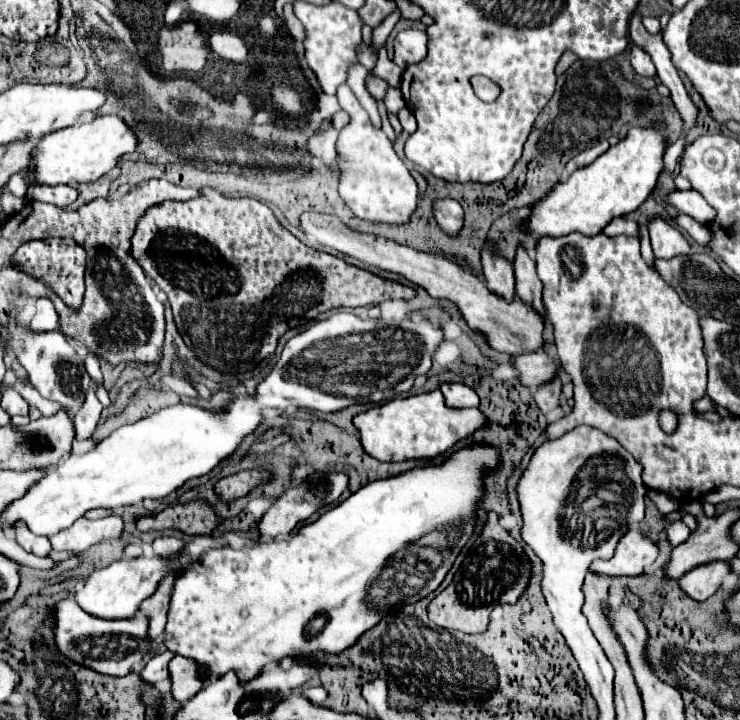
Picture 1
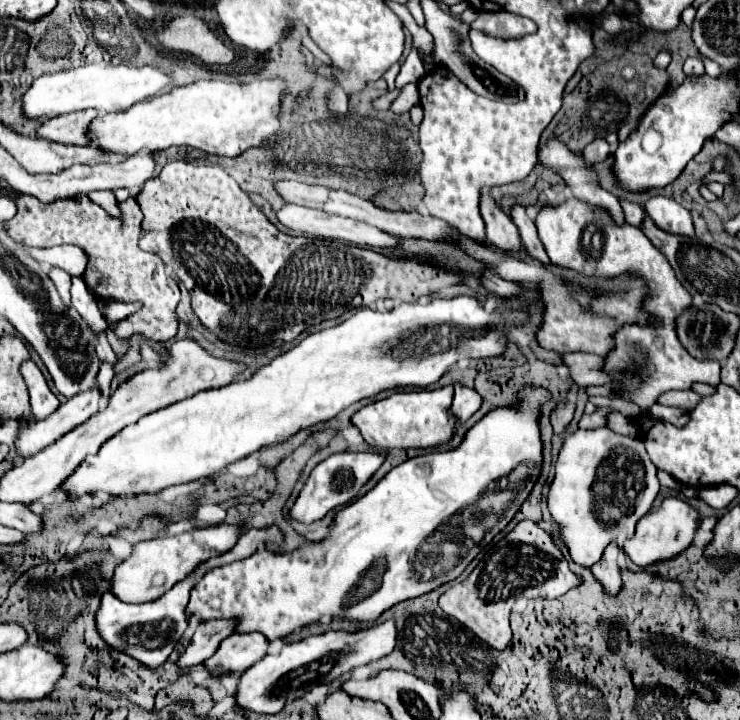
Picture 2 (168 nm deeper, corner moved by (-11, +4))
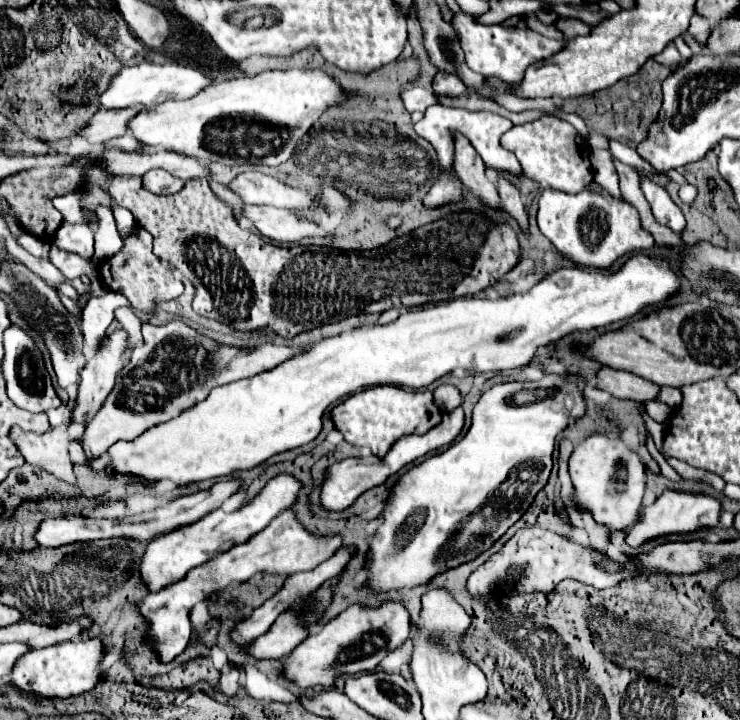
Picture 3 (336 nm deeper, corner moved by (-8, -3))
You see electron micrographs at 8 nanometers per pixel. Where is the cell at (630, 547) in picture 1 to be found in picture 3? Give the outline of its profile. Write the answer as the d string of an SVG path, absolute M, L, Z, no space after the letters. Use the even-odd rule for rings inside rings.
M664 490L662 496L658 496L650 506L644 508L640 520L636 522L636 526L630 528L626 542L636 548L642 542L654 538L654 536L662 536L662 534L684 534L684 532L692 532L704 526L718 526L720 520L720 510L722 510L722 502L712 496L712 494L694 494L694 492L680 492L680 490Z

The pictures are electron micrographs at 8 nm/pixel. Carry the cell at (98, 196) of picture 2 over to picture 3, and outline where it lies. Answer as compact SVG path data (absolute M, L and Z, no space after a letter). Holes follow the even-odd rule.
M100 206L98 216L100 216L100 228L94 233L95 251L91 258L91 261L97 266L102 260L108 260L108 256L114 256L122 248L122 240L118 236L112 210L106 206Z

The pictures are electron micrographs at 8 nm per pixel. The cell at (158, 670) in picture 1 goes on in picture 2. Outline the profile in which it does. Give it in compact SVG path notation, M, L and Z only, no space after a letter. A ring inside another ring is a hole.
M207 621L207 623L192 623L189 625L193 630L193 637L189 647L179 655L175 665L179 669L189 669L193 665L203 663L207 657L215 653L219 643L233 633L235 621Z

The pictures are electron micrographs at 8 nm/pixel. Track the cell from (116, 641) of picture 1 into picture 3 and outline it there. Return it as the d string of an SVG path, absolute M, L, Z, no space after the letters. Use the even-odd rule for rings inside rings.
M286 510L280 516L276 516L262 532L254 534L250 540L244 544L238 544L230 548L224 554L218 554L216 558L208 560L202 566L192 568L182 580L176 584L162 588L160 592L148 594L144 600L140 600L140 610L142 616L150 622L146 642L154 646L162 662L170 662L176 658L188 644L190 640L190 610L208 598L214 592L224 590L232 582L246 582L250 576L256 572L266 572L266 574L276 574L276 576L290 576L294 572L302 570L312 570L316 568L322 560L328 560L338 548L342 546L342 536L316 536L308 532L296 518L294 510Z

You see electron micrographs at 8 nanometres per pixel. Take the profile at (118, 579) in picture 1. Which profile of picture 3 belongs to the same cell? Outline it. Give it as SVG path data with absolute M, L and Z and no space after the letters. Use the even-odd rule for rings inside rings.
M278 474L272 480L268 480L268 484L242 508L238 508L230 514L218 508L196 524L188 524L184 528L176 528L176 532L158 536L156 540L152 540L148 544L144 558L140 562L142 580L148 584L150 592L156 592L160 588L174 584L176 580L184 578L188 574L188 570L192 570L194 566L200 566L200 564L212 560L218 552L226 552L232 546L246 542L256 532L264 530L272 518L276 518L280 512L288 510L298 500L300 490L302 490L302 482L298 482L298 478L294 478L290 474Z

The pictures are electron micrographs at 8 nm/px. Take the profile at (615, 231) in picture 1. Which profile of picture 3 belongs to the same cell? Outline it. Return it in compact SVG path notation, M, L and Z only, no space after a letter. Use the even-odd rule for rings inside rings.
M540 116L534 122L512 126L502 136L502 146L518 158L524 176L532 178L534 182L546 182L550 188L566 194L576 194L584 186L592 184L590 146L576 132L576 128L564 120L552 116Z

